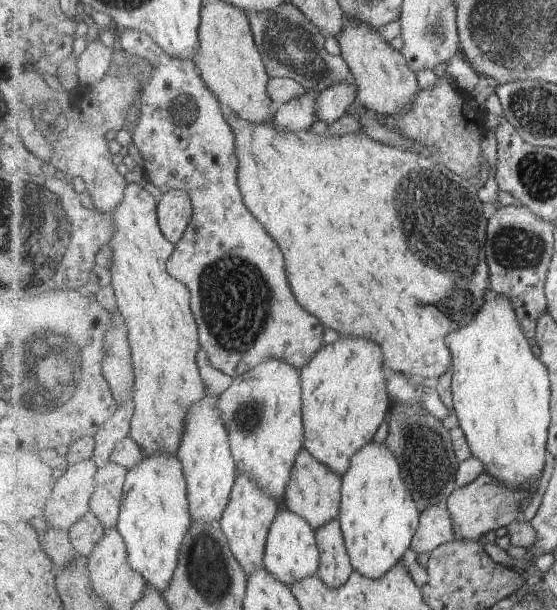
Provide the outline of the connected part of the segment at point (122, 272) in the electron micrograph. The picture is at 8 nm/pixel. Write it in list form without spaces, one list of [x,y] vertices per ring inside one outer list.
[[[134,182],[128,184],[123,201],[111,213],[111,218],[114,221],[114,227],[117,228],[117,230],[114,231],[114,239],[113,243],[111,243],[112,262],[109,270],[111,273],[111,284],[114,287],[114,292],[116,293],[118,309],[125,319],[125,325],[128,333],[131,333],[131,335],[129,335],[129,337],[131,337],[130,350],[133,351],[133,371],[135,371],[134,402],[137,407],[135,408],[133,423],[131,423],[131,433],[129,433],[129,435],[135,439],[137,443],[141,443],[141,447],[145,449],[145,453],[147,453],[147,455],[154,454],[157,449],[167,449],[170,454],[177,455],[179,446],[182,443],[182,435],[185,431],[186,415],[190,413],[190,407],[194,406],[194,403],[202,401],[207,391],[205,391],[205,387],[203,387],[205,383],[201,372],[199,371],[200,367],[197,365],[197,353],[199,353],[199,347],[201,347],[202,344],[200,343],[198,320],[194,316],[194,311],[190,306],[192,293],[184,283],[175,279],[175,276],[172,276],[168,270],[168,262],[170,261],[171,255],[174,254],[176,245],[171,243],[171,240],[167,239],[167,236],[163,233],[162,227],[160,226],[158,212],[159,204],[157,204],[155,197],[153,197],[153,195],[145,189],[143,184]]]

